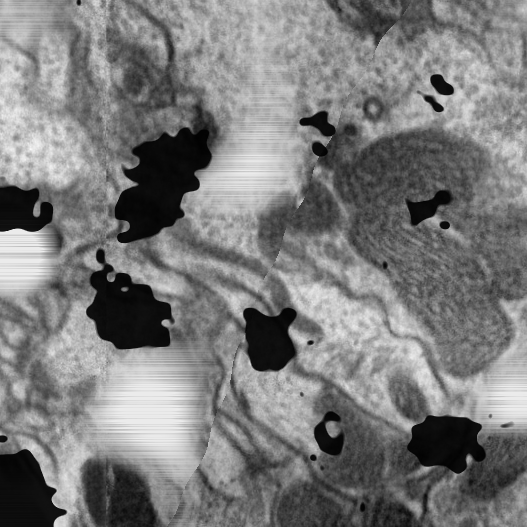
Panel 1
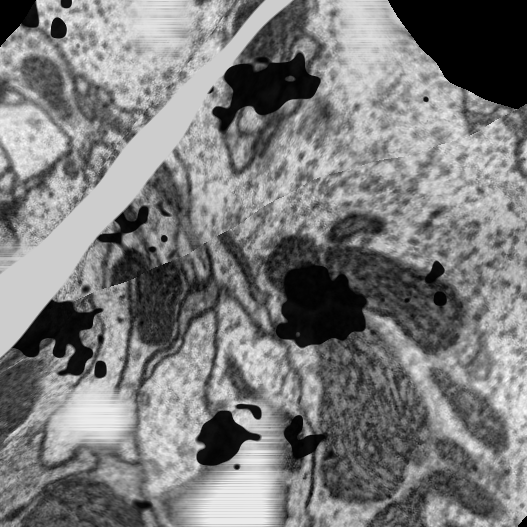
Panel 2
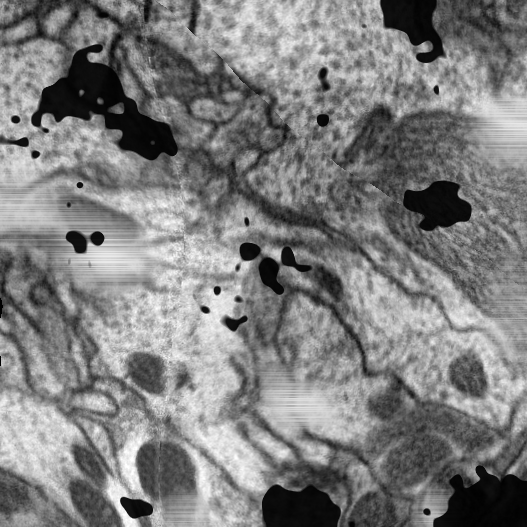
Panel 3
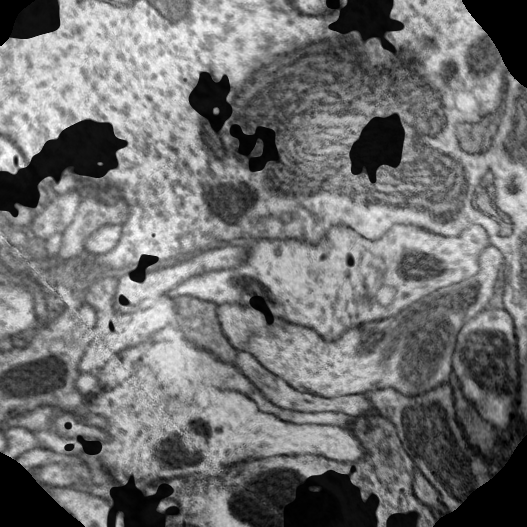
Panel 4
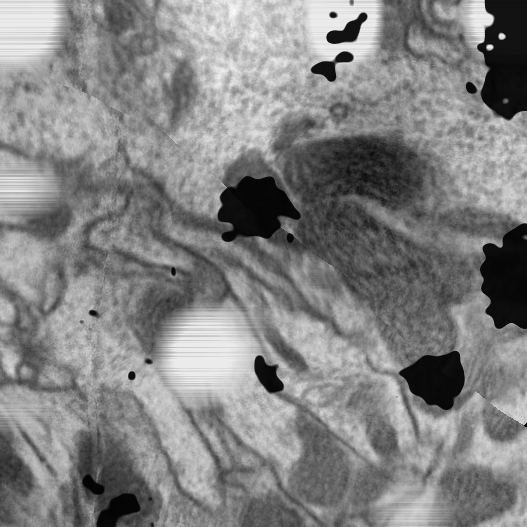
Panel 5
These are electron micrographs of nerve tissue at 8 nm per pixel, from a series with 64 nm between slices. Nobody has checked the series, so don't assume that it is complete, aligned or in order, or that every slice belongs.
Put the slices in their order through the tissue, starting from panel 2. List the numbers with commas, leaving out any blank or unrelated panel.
2, 5, 1, 4, 3

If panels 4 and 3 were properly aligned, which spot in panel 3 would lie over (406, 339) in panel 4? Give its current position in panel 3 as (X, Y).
(415, 433)

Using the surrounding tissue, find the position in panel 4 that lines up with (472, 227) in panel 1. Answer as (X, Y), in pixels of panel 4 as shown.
(367, 104)

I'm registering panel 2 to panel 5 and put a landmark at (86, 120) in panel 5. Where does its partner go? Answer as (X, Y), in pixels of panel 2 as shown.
(139, 72)

